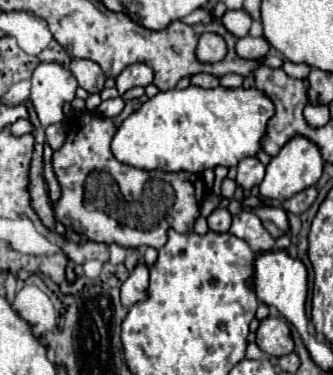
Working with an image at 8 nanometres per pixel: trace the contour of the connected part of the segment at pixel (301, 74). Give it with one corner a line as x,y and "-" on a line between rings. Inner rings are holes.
285,59
283,69
285,69
285,73
287,73
289,77
295,77
295,79
305,79
311,71
309,65
305,65
305,63
291,63
291,61
287,61
287,59

